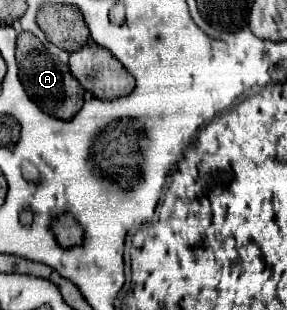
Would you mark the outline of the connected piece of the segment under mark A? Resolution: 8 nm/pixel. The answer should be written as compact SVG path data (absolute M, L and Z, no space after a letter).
M21 33L17 37L17 65L19 65L19 79L29 95L29 99L47 115L69 121L73 119L79 109L83 107L85 89L81 83L71 75L69 67L63 65L57 57L49 55L43 43L35 35Z

